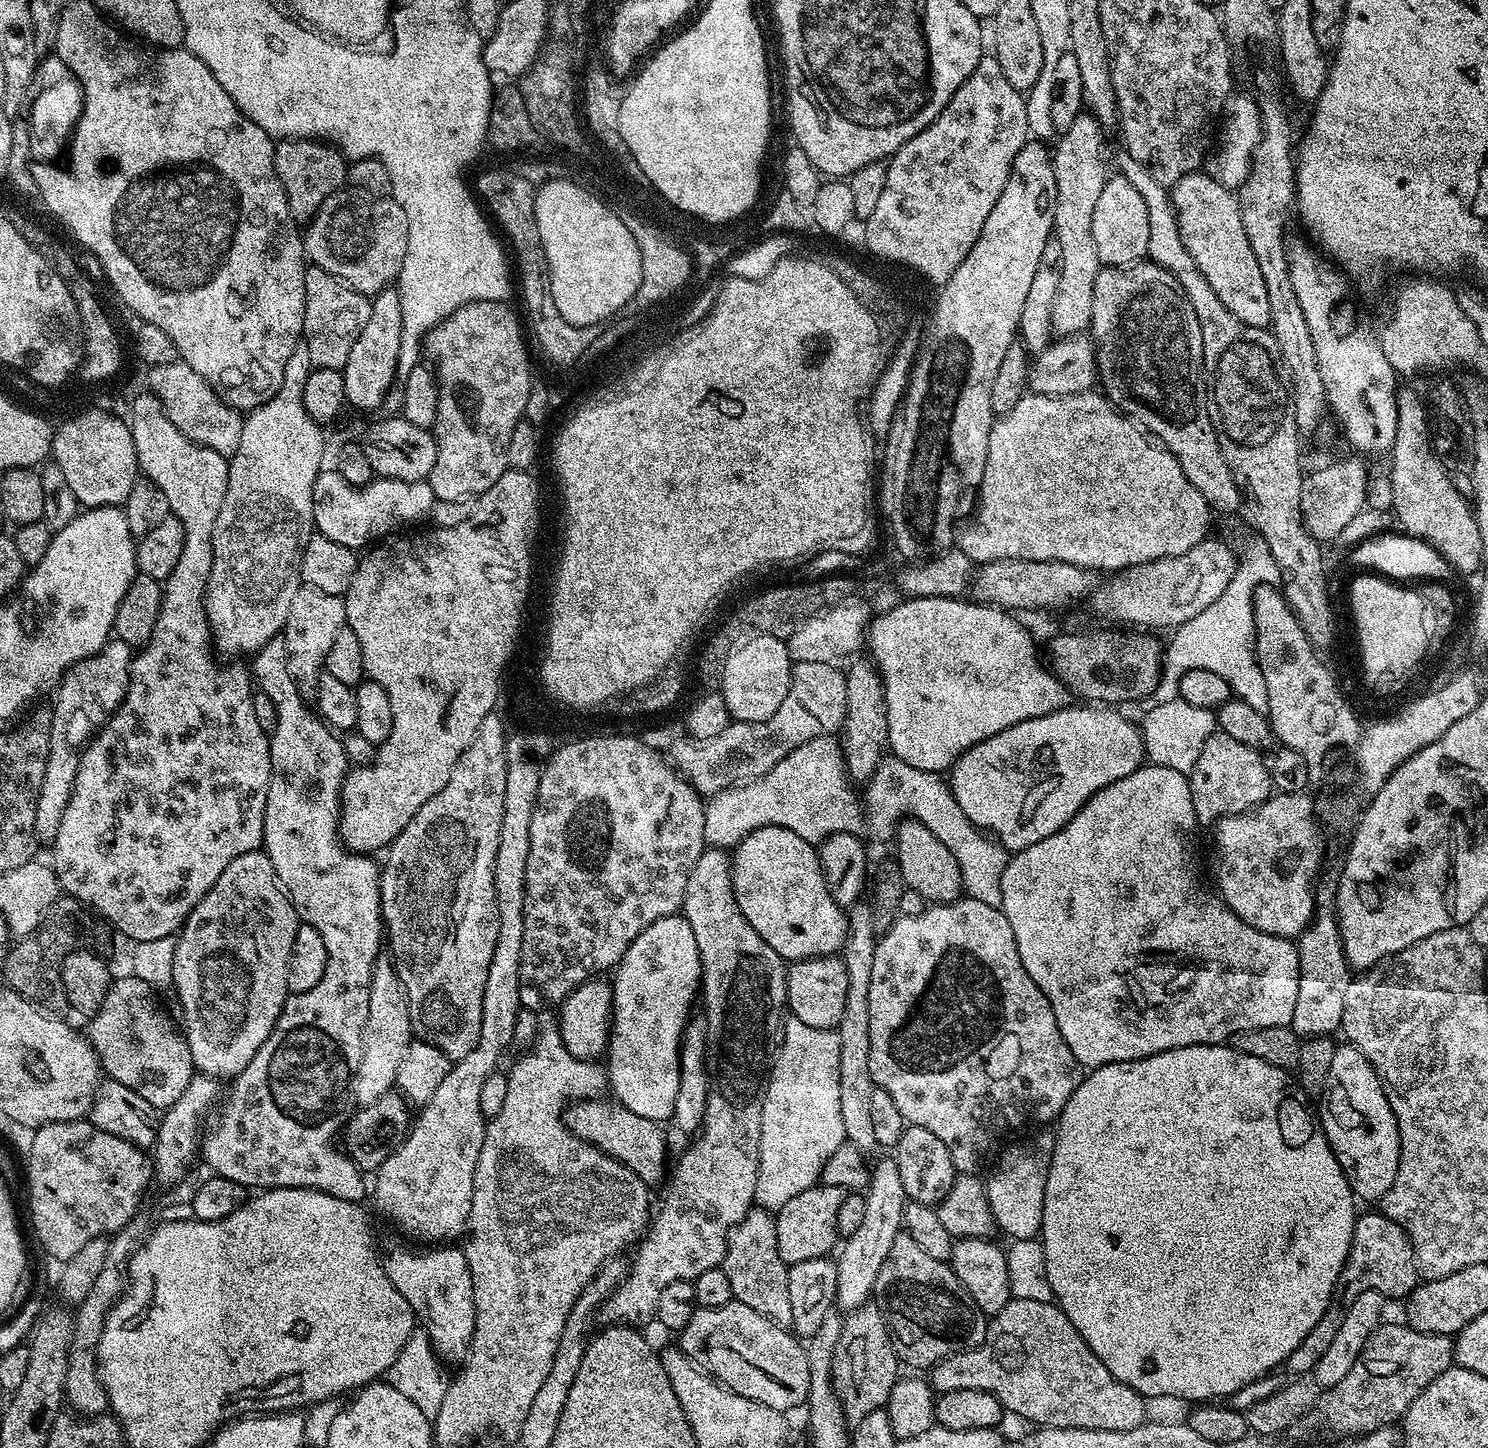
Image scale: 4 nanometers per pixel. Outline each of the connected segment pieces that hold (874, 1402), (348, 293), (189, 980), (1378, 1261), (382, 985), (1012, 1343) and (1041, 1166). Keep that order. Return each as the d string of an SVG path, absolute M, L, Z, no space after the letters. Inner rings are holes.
M874 1302L847 1313L843 1322L842 1334L834 1350L832 1389L844 1408L844 1417L855 1425L862 1422L866 1414L874 1414L887 1405L898 1379L898 1357L892 1333L888 1331L888 1322L884 1319L884 1311Z
M312 266L304 273L306 286L306 306L304 307L304 330L302 342L310 350L310 362L313 368L338 368L343 370L362 326L370 319L372 301L369 297L354 290L343 280Z
M263 850L247 852L238 858L234 858L234 862L230 862L230 866L226 866L226 870L222 870L222 878L218 878L218 882L214 882L214 886L204 895L202 902L198 902L198 906L194 906L192 913L184 920L184 927L176 936L171 987L174 991L176 990L176 996L180 999L180 1008L184 1011L182 1033L185 1042L189 1044L193 1066L197 1073L213 1078L221 1078L220 1076L235 1078L240 1075L242 1070L246 1070L250 1058L254 1058L254 1054L258 1054L262 1042L266 1042L266 1038L270 1038L270 1034L280 1017L280 1012L284 1008L284 1001L290 995L286 974L288 973L288 959L290 958L290 950L294 946L294 934L297 927L298 917L294 906L288 900L288 893L280 885L280 879L270 862L268 853Z
M1379 1210L1368 1212L1365 1216L1364 1213L1357 1215L1350 1254L1342 1266L1342 1274L1338 1274L1338 1282L1332 1291L1330 1306L1326 1310L1326 1314L1322 1314L1322 1318L1318 1318L1318 1326L1314 1326L1314 1330L1310 1330L1310 1334L1302 1342L1302 1346L1298 1350L1294 1350L1294 1354L1290 1354L1290 1358L1286 1358L1276 1371L1267 1372L1262 1378L1250 1382L1250 1386L1242 1386L1242 1390L1238 1390L1233 1396L1227 1397L1227 1407L1232 1408L1236 1412L1246 1414L1254 1406L1258 1406L1258 1402L1264 1401L1265 1398L1270 1398L1270 1394L1274 1394L1279 1388L1286 1386L1291 1380L1297 1380L1299 1376L1309 1375L1309 1373L1315 1370L1318 1366L1318 1358L1322 1358L1322 1354L1326 1354L1330 1342L1334 1342L1334 1334L1338 1334L1338 1326L1342 1326L1342 1318L1346 1318L1346 1310L1350 1306L1350 1302L1354 1302L1354 1298L1358 1298L1358 1294L1362 1294L1363 1292L1377 1292L1385 1298L1392 1298L1392 1296L1407 1298L1416 1289L1417 1283L1416 1251L1412 1249L1410 1238L1404 1233L1402 1226L1398 1226L1393 1220L1386 1218L1384 1213Z
M388 958L377 959L376 967L372 969L368 1023L364 1025L364 1049L352 1074L352 1098L357 1105L373 1104L379 1096L390 1091L396 1082L398 1062L402 1062L404 1052L413 1039L414 1029L408 1017L408 1002L392 961Z
M1011 1299L1000 1313L988 1321L986 1338L976 1348L947 1356L932 1365L930 1383L933 1393L950 1390L982 1390L998 1398L1005 1413L1021 1416L1032 1426L1041 1428L1081 1428L1082 1430L1134 1430L1146 1422L1148 1412L1145 1397L1130 1386L1118 1382L1106 1366L1086 1346L1082 1334L1074 1330L1074 1322L1066 1318L1052 1302L1030 1302Z
M1040 1130L1033 1140L1012 1144L1000 1156L992 1177L987 1177L986 1187L990 1210L996 1219L997 1229L1005 1232L1012 1240L1030 1240L1040 1235L1042 1206L1046 1198L1046 1178L1052 1161L1055 1135Z

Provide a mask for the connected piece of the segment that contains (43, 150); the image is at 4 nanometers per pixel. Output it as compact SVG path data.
M49 54L39 61L36 77L37 87L41 87L42 90L35 93L28 110L31 126L30 152L32 160L37 163L53 163L58 160L59 154L61 157L65 151L72 132L80 120L84 96L73 72L54 54Z

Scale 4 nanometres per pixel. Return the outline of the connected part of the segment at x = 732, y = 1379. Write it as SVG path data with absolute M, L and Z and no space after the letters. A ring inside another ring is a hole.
M733 1298L726 1306L718 1306L717 1308L701 1308L697 1307L694 1318L690 1318L690 1322L686 1322L686 1326L678 1333L678 1347L688 1360L691 1360L701 1372L709 1375L714 1380L719 1380L725 1384L731 1392L742 1394L742 1398L750 1398L754 1402L762 1402L762 1406L770 1406L774 1410L788 1414L791 1408L796 1408L805 1403L810 1390L810 1362L808 1361L808 1353L805 1345L785 1325L775 1324L770 1318L766 1318L762 1314L758 1314L758 1310L750 1310L750 1306L746 1306L741 1300Z

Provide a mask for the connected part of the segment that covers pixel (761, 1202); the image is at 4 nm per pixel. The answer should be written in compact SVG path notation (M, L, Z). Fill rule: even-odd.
M788 1018L783 1021L782 1039L779 1041L778 1051L775 1053L772 1061L772 1067L768 1073L768 1089L764 1092L764 1101L762 1102L760 1169L758 1170L758 1186L756 1187L755 1203L765 1210L775 1210L781 1208L782 1206L786 1206L786 1202L790 1202L790 1198L794 1198L794 1194L802 1194L802 1190L812 1188L816 1183L818 1183L822 1170L830 1158L830 1154L834 1154L834 1150L838 1150L838 1146L842 1146L846 1142L844 1138L844 1127L842 1126L842 1109L838 1098L839 1045L839 1031L830 1028L815 1028L814 1026L806 1026L806 1022L798 1022L794 1018Z

